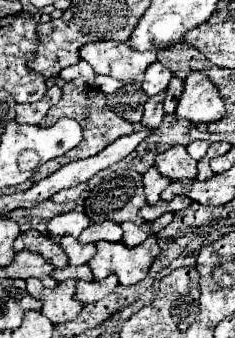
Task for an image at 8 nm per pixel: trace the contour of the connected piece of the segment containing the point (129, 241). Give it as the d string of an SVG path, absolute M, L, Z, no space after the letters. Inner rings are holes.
M163 213L159 219L155 219L151 223L143 223L143 225L135 225L133 221L125 221L125 223L121 223L121 229L123 229L123 241L121 243L127 247L135 247L135 245L143 243L149 235L159 233L171 221L173 221L173 213Z

